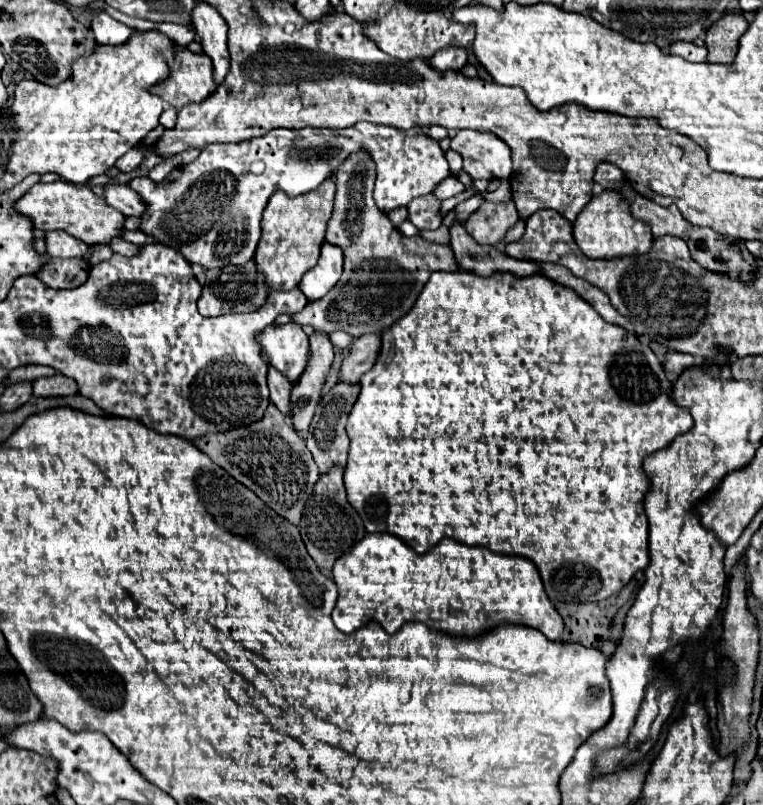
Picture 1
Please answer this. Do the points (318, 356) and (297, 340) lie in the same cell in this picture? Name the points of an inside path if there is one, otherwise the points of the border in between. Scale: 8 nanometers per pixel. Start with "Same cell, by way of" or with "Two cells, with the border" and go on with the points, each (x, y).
Two cells, with the border (292, 384), (296, 383), (299, 380), (299, 377), (305, 370), (309, 350), (308, 337)

